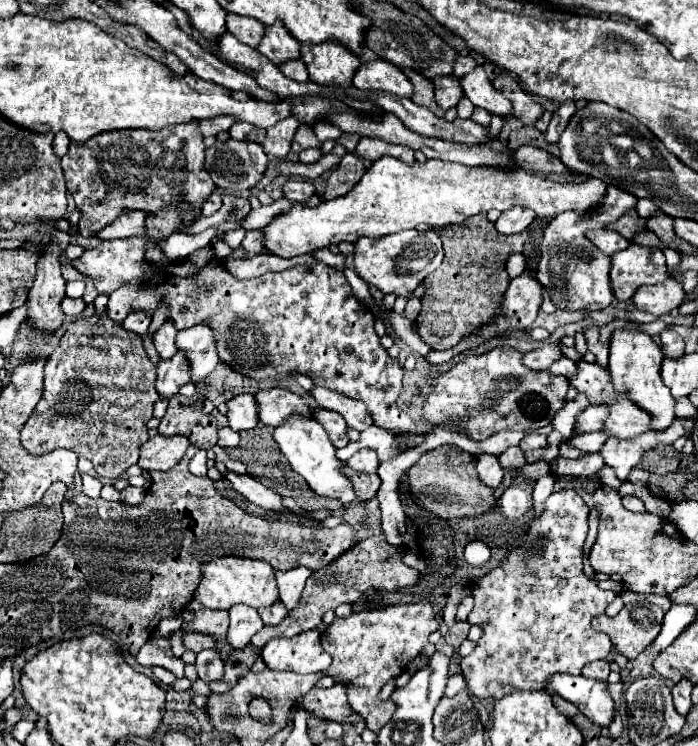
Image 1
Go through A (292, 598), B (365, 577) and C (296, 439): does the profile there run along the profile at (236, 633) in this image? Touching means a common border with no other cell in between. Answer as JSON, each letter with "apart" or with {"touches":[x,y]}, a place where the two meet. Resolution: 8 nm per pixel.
{"A":"apart","B":{"touches":[256,633]},"C":"apart"}

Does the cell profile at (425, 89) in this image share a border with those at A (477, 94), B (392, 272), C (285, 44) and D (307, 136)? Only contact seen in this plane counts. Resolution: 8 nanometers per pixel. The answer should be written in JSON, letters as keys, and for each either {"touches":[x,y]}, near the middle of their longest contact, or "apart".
{"A":"apart","B":"apart","C":"apart","D":"apart"}

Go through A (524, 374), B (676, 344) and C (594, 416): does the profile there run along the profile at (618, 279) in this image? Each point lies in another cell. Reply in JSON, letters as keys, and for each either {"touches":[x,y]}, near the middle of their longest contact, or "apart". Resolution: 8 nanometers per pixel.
{"A":"apart","B":"apart","C":"apart"}

